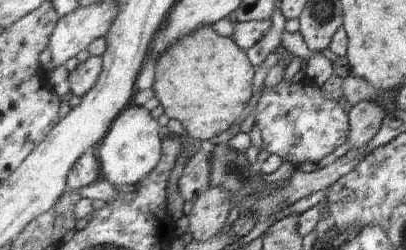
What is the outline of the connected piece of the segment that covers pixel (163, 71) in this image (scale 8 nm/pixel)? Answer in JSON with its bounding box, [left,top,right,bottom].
[152,25,256,140]

